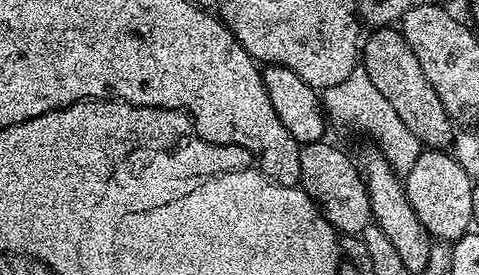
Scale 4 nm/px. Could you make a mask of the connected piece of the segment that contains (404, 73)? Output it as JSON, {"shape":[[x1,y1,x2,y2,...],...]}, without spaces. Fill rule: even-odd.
{"shape":[[388,26,371,30,369,34,360,47,360,63,366,67,376,89,396,109,397,116,416,135,423,148,449,148,456,132,455,126,450,125,452,117,444,109,444,101,440,101,436,89,432,89,432,81,424,77,424,69,420,69,420,61,416,53,412,53,401,30]]}

